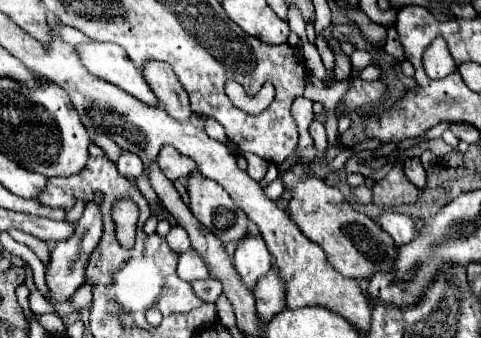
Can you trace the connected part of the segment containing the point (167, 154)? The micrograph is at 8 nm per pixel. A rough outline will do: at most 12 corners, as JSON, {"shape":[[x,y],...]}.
{"shape":[[165,145],[157,165],[169,181],[197,171],[195,161]]}

